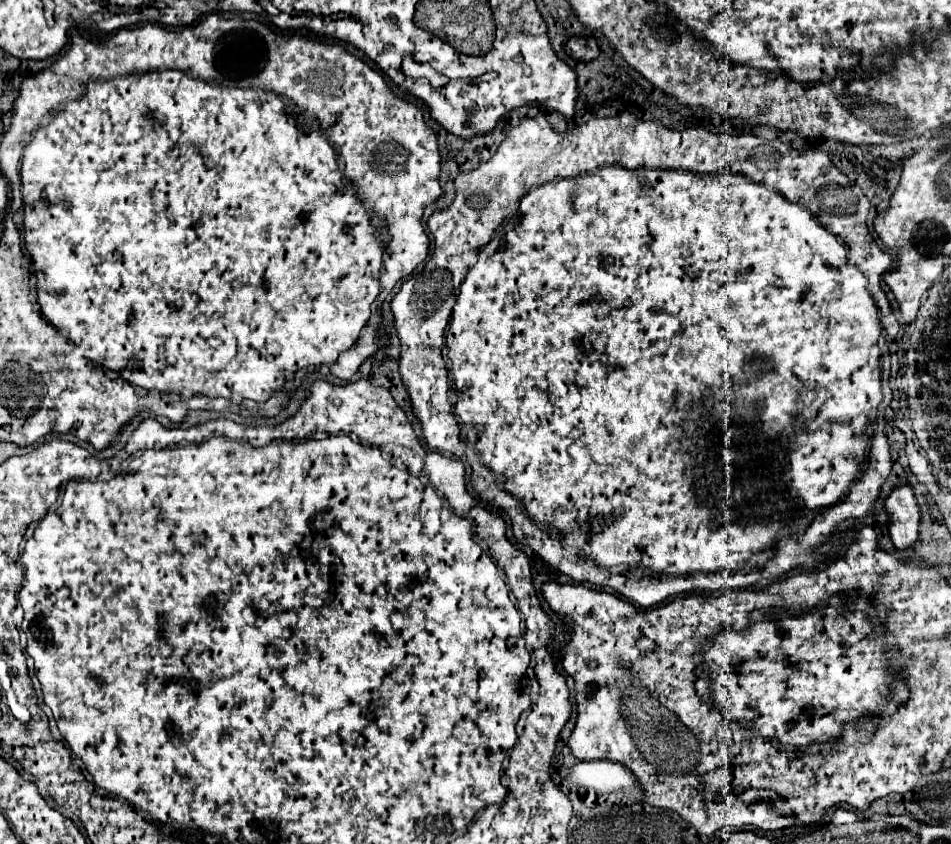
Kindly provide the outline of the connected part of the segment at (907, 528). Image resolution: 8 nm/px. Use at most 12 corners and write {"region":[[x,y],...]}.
{"region":[[908,483],[886,499],[896,549],[918,539],[920,507]]}

